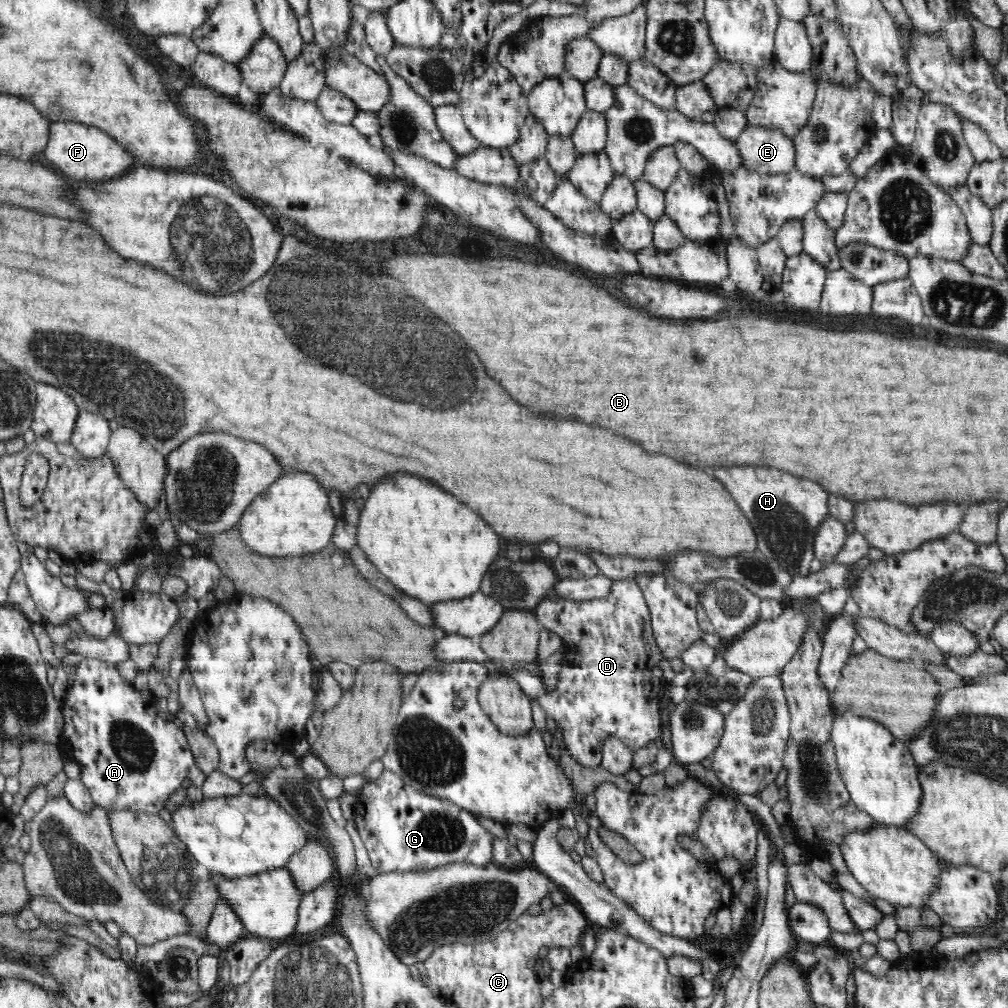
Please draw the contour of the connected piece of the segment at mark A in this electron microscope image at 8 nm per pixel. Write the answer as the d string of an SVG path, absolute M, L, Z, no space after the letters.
M87 657L82 660L82 662L78 662L77 665L75 665L75 668L75 680L67 689L66 697L62 700L62 717L64 719L64 726L58 746L64 754L72 754L72 758L74 758L76 762L82 764L82 783L86 784L92 803L109 812L112 810L134 812L135 810L144 810L144 812L148 812L148 814L158 814L160 810L164 810L168 796L170 796L174 790L178 792L177 790L182 786L184 778L188 777L188 782L192 782L191 784L193 786L202 786L204 779L208 777L208 775L204 774L195 765L195 757L189 747L187 735L177 727L173 721L166 721L158 715L158 706L154 704L156 697L149 689L145 691L138 690L132 683L124 681L120 672L116 668L116 664L112 661L106 662Z

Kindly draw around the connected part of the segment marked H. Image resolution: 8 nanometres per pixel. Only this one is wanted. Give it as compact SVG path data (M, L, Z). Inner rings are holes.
M724 466L714 470L714 474L720 482L724 482L724 486L728 486L732 498L736 498L738 507L755 531L757 548L764 556L793 577L808 576L815 557L813 542L816 529L824 518L830 516L828 492L806 478L796 478L792 474L784 474L782 470L768 470L762 466Z

